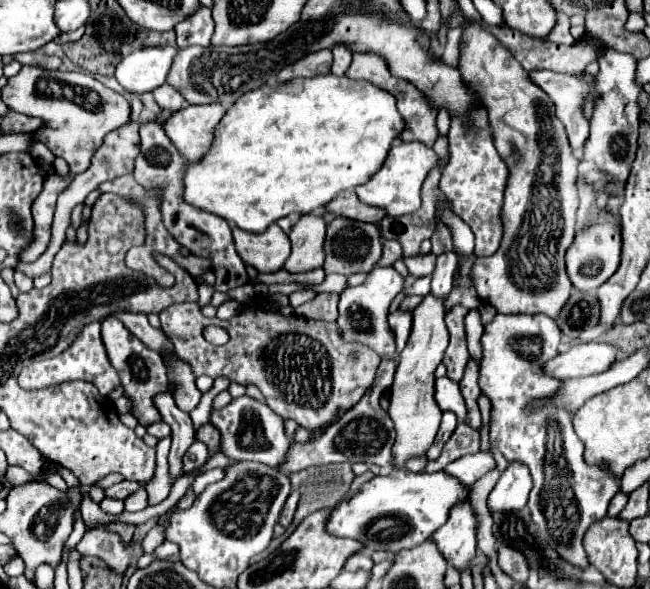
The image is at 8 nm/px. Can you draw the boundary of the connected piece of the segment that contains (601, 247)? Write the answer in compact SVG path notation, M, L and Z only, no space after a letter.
M598 222L578 230L574 244L566 252L566 270L572 286L576 290L590 292L596 290L600 284L604 284L620 264L620 246L622 246L620 230L608 222Z

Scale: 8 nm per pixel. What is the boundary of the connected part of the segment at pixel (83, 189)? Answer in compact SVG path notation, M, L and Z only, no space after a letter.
M130 122L130 124L126 124L126 126L120 126L118 130L112 130L112 132L104 138L104 144L94 152L94 158L92 158L90 168L88 168L86 172L78 174L78 176L72 180L70 188L60 194L58 206L56 206L56 214L54 214L54 224L52 224L52 242L50 242L50 246L48 246L48 250L46 250L38 260L34 260L34 262L18 262L18 266L16 266L14 270L26 274L28 278L36 278L36 276L42 276L42 274L50 274L52 260L54 260L56 252L58 252L60 246L62 246L62 240L66 238L66 228L70 226L68 216L70 216L72 208L74 208L76 204L84 202L90 192L98 190L98 184L108 182L108 180L114 180L114 178L124 176L124 174L130 174L130 172L134 170L134 158L138 156L138 152L140 152L140 142L138 142L138 124L136 124L136 122Z

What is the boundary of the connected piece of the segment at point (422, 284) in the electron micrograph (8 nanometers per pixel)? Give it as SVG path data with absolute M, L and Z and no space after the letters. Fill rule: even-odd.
M430 276L418 278L404 288L404 296L416 296L416 294L428 294L428 292L430 292Z

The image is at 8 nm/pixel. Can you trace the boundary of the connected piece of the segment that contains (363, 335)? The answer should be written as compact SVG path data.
M374 268L364 284L348 288L340 294L340 316L338 316L338 326L342 330L342 336L346 342L360 342L370 348L374 348L380 356L390 356L394 358L394 332L388 326L388 306L392 298L402 292L404 288L404 278L394 270L394 268Z

